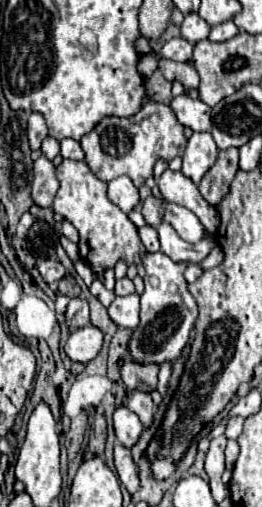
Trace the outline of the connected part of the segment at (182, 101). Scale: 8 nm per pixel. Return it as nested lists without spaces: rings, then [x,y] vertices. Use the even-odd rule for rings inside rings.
[[[178,95],[178,97],[172,97],[170,107],[184,127],[190,127],[194,131],[210,131],[212,129],[210,107],[206,103],[202,103],[200,99],[196,101],[192,97]]]

